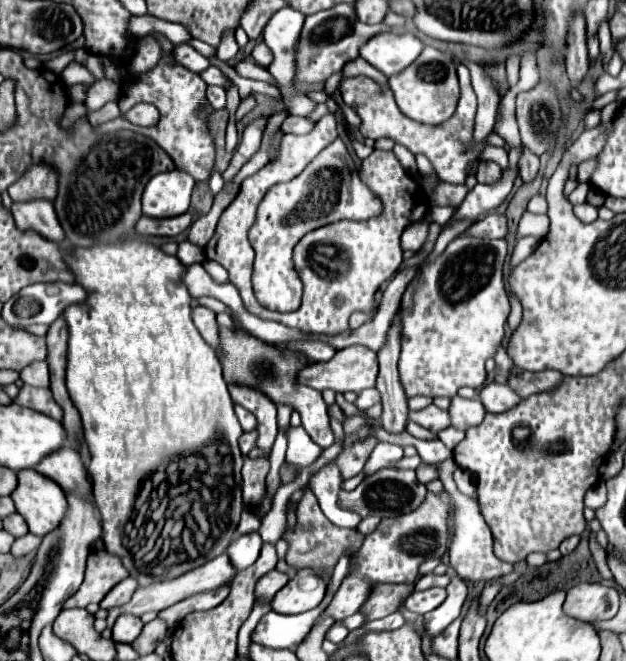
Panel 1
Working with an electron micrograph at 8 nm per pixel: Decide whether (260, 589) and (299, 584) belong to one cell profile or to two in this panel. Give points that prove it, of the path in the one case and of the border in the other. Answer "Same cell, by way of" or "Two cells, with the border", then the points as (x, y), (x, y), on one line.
Two cells, with the border (270, 602), (274, 599), (275, 594), (283, 586), (287, 585), (291, 576)

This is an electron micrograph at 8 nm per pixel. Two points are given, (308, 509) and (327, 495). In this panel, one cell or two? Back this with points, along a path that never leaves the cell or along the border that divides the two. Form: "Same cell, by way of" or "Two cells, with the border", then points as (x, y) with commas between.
Two cells, with the border (309, 490), (317, 497), (323, 514), (335, 526), (345, 528), (357, 527)

